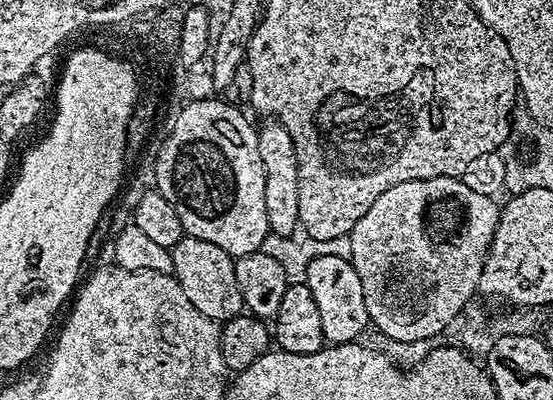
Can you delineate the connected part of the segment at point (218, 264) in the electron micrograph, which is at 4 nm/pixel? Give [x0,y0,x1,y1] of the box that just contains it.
[173,235,244,322]

